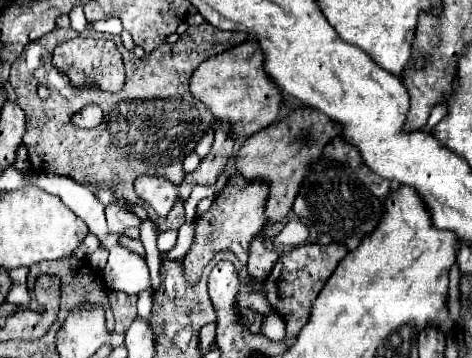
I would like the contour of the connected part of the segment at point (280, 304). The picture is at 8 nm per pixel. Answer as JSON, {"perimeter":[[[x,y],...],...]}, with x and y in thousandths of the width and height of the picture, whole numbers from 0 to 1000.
{"perimeter":[[[646,682],[646,687],[633,687],[617,704],[600,709],[587,726],[583,749],[574,754],[570,777],[561,782],[561,821],[574,844],[574,855],[604,888],[608,950],[621,950],[633,933],[633,922],[642,916],[642,905],[650,905],[667,832],[676,827],[684,793],[697,782],[697,771],[714,749],[714,737],[731,721],[731,709],[735,709],[735,693],[722,682],[693,682],[693,687]]]}

